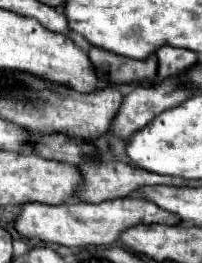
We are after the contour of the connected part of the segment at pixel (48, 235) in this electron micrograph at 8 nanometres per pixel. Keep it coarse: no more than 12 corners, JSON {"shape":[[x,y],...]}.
{"shape":[[26,203],[16,231],[66,247],[112,245],[140,223],[178,225],[156,203]]}

